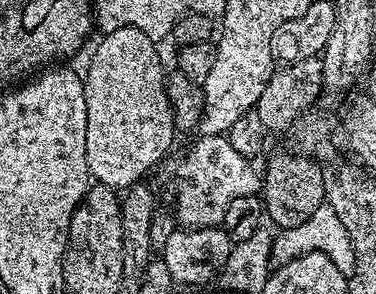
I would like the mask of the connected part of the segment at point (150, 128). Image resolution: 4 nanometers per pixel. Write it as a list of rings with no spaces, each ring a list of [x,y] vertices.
[[[118,30],[100,37],[99,47],[91,54],[91,63],[83,78],[87,127],[85,128],[85,160],[87,173],[100,186],[125,192],[130,186],[142,183],[143,178],[163,157],[177,137],[173,108],[167,95],[167,79],[163,62],[155,51],[156,43],[138,30]]]

